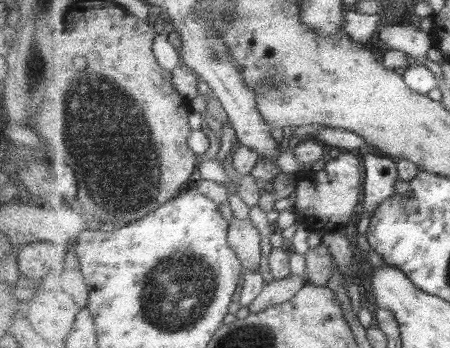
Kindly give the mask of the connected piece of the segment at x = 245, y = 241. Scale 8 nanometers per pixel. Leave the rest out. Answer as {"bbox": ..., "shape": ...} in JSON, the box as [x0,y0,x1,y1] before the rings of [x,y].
{"bbox":[229,218,264,270],"shape":[[[250,218],[230,220],[229,242],[241,257],[246,269],[260,270],[264,254],[262,254],[262,234]]]}

